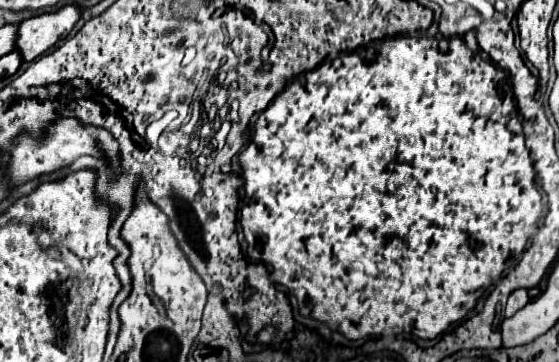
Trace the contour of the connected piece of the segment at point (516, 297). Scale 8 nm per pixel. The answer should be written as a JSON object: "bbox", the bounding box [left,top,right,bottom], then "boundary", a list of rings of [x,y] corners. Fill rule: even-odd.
{"bbox":[505,288,529,316],"boundary":[[[517,288],[509,294],[509,300],[507,300],[507,306],[505,306],[505,316],[513,316],[519,308],[523,308],[525,304],[529,302],[529,296],[527,296],[527,290],[523,288]]]}

